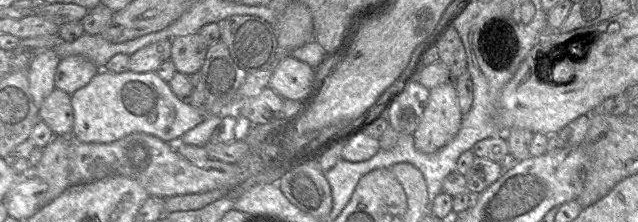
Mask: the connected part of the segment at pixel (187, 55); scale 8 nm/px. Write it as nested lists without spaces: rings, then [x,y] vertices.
[[[199,33],[176,37],[172,40],[170,60],[177,72],[192,75],[200,71],[209,45]]]

